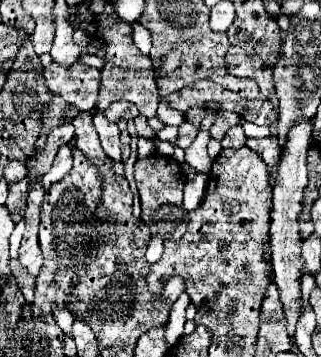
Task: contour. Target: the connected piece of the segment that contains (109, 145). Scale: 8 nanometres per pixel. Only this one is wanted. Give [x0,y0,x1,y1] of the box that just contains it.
[94,112,122,162]

